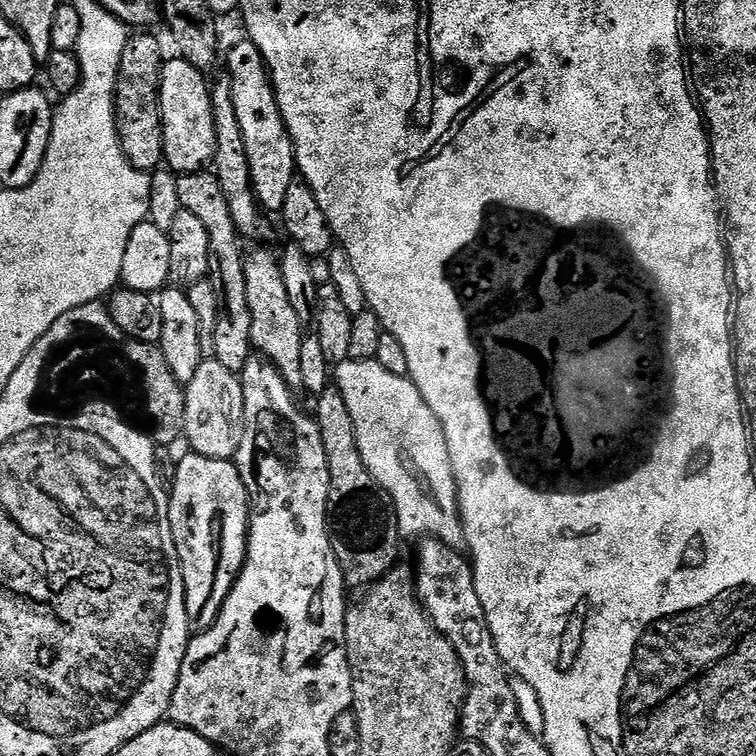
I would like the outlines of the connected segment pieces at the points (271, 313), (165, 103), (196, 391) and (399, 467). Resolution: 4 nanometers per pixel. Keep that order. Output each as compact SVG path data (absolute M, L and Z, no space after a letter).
M256 246L244 258L246 274L246 303L250 305L250 338L253 349L263 359L269 360L282 374L288 387L303 389L302 342L306 335L306 321L298 318L294 305L290 303L290 290L282 282L280 256L272 253L268 246Z
M169 59L165 63L160 83L164 164L177 174L203 172L211 169L216 159L216 131L210 80L188 60L175 59Z
M204 360L194 378L184 389L186 422L184 435L188 437L193 453L215 460L232 460L242 446L244 437L244 399L240 377L226 370L222 362Z
M347 360L334 368L334 387L346 398L350 418L354 418L354 430L358 434L358 450L362 450L362 462L374 474L374 478L388 491L396 503L401 537L431 538L459 549L465 543L464 522L460 519L460 497L456 495L456 475L450 462L450 450L446 446L446 434L430 406L422 398L408 376L390 374L374 360Z

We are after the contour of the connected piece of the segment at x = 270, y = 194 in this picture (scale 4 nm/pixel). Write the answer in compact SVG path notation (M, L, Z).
M241 38L229 52L227 49L226 64L227 60L226 74L232 81L234 110L237 111L238 122L242 125L242 138L246 142L246 154L250 158L250 178L256 200L265 213L279 214L290 186L298 179L298 169L296 151L282 118L282 110L278 106L268 63L262 58L262 50L258 50L258 46L254 46L254 42L247 38Z

